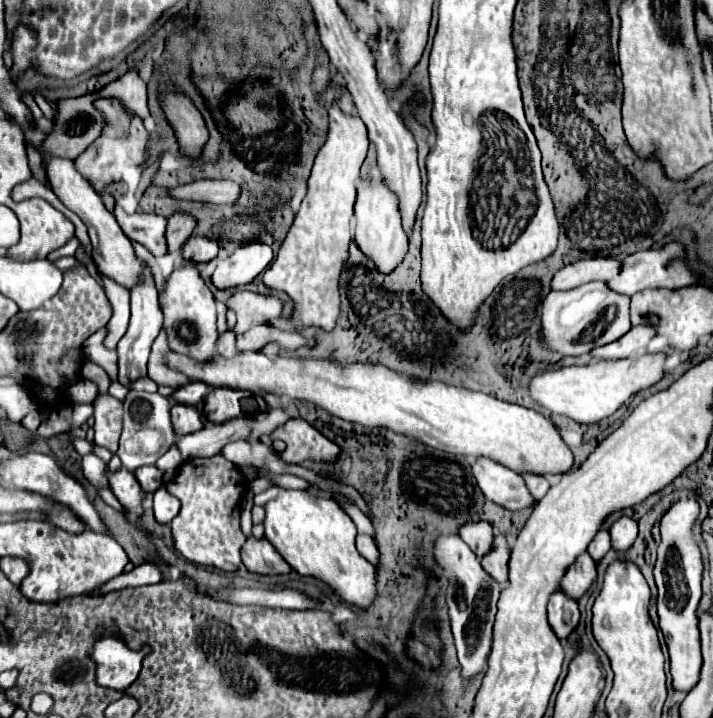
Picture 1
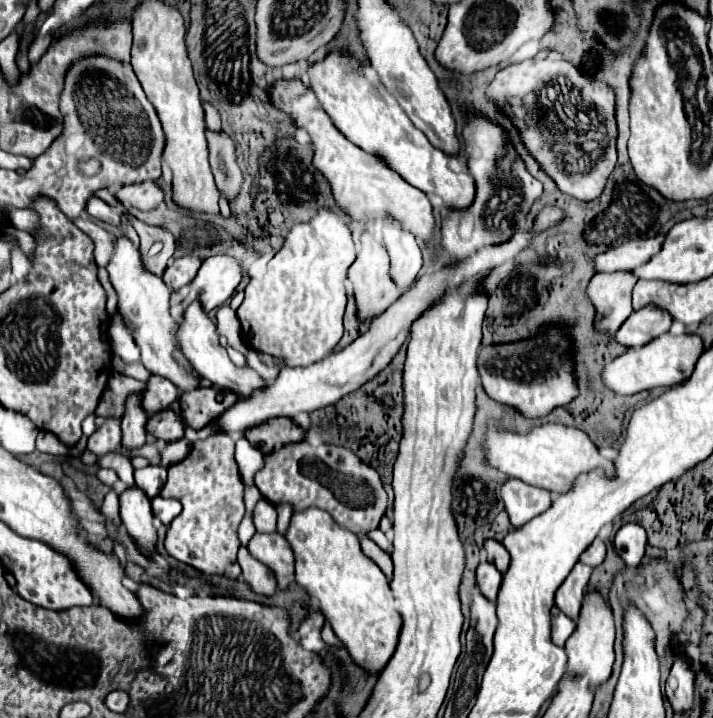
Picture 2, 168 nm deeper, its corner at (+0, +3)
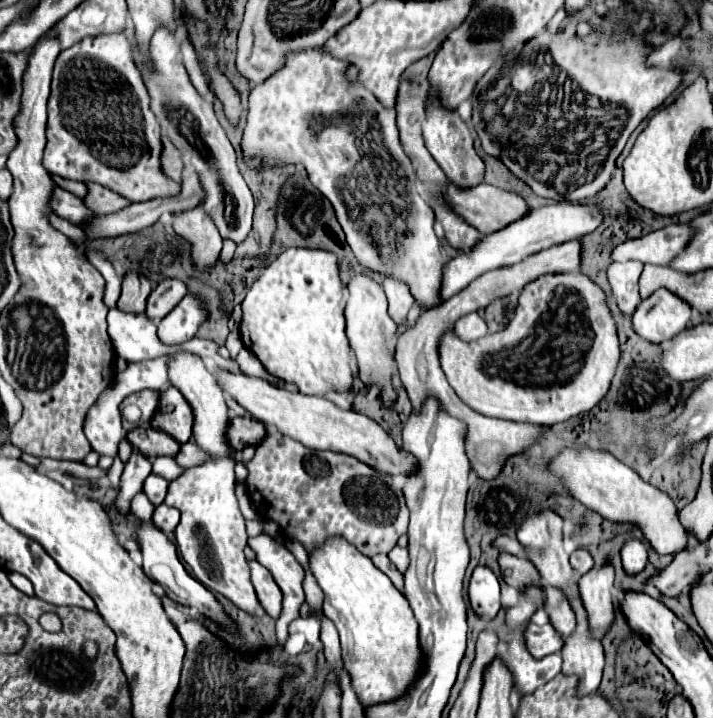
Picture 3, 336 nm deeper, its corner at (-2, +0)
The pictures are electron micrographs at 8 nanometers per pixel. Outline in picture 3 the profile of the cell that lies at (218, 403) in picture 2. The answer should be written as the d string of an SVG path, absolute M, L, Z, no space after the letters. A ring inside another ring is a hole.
M175 386L159 392L159 410L151 418L151 426L159 426L159 430L167 430L171 438L179 444L185 444L191 436L193 426L193 412L187 400Z

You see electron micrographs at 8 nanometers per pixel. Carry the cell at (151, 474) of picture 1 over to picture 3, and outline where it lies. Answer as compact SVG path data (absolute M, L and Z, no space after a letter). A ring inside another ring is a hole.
M149 474L145 480L145 486L143 486L143 492L147 494L147 498L151 500L153 506L159 506L165 500L167 486L169 486L169 482L165 478L161 478L157 474Z

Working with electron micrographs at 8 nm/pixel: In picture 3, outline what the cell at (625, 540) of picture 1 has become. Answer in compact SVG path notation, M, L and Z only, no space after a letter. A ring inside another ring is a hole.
M627 540L627 544L621 550L621 558L623 558L623 568L629 576L635 576L639 572L643 572L645 564L647 564L647 548L641 540Z

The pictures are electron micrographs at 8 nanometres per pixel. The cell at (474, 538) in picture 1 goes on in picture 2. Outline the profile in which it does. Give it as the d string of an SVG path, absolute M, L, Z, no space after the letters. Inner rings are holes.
M485 539L483 549L487 551L487 561L493 563L501 573L505 573L509 567L509 553L503 547L503 543L499 543L495 539Z

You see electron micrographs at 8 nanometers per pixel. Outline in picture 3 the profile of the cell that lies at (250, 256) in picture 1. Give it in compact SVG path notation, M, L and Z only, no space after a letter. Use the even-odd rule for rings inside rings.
M185 296L157 326L157 336L165 346L177 346L191 340L197 326L207 318L207 310L195 296Z

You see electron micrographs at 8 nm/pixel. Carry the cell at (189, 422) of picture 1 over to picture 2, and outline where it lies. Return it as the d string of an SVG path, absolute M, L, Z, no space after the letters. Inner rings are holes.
M173 407L165 409L165 411L157 411L147 425L147 431L153 433L157 439L163 441L175 441L181 439L185 433L185 421L181 417L179 411L175 411Z

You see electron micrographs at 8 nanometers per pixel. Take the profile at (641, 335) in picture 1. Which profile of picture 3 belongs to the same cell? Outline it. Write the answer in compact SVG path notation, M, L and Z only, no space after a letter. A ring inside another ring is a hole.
M659 288L637 306L633 314L633 328L641 338L661 344L685 330L689 318L691 306L669 290Z

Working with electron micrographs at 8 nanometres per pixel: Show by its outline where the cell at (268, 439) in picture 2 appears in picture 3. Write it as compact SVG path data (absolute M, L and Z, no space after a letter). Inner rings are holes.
M233 418L231 426L227 426L227 442L231 442L233 450L241 452L247 444L259 444L265 436L265 428L261 422L253 418Z

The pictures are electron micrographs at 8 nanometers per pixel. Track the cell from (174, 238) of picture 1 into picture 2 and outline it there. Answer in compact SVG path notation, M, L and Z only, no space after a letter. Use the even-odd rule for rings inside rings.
M129 219L133 229L137 231L139 239L141 239L141 257L145 261L145 267L149 271L153 271L155 275L163 275L165 267L167 267L167 261L173 257L175 253L175 237L169 229L163 229L163 227L151 227L151 225L145 225L137 219Z

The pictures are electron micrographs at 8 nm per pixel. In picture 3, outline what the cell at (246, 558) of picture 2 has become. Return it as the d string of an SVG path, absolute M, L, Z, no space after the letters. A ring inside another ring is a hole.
M257 560L249 562L249 568L251 568L251 582L255 586L261 606L265 608L265 612L269 616L273 616L277 620L279 610L281 610L281 602L283 602L283 594L281 594L279 586L275 584L273 576L265 570L265 566L261 566Z

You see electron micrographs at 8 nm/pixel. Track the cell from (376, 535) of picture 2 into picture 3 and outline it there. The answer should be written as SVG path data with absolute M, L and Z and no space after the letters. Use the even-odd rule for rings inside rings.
M395 546L391 552L389 552L389 560L397 566L399 572L405 572L407 566L409 566L409 552L401 546Z

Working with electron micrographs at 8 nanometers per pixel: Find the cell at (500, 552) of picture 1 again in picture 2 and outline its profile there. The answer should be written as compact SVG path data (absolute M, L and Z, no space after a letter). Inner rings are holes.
M487 561L479 563L479 567L477 567L477 587L487 599L491 599L491 601L497 599L501 579L503 579L503 575L497 571L497 567L493 563L487 563Z

